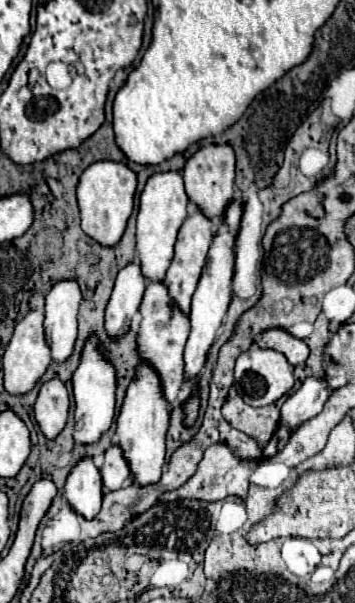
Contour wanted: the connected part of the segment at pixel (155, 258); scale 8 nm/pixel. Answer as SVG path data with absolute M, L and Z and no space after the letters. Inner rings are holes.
M166 170L166 172L156 172L148 178L148 182L142 190L142 196L140 196L138 232L136 232L138 260L140 260L140 266L142 266L142 272L146 278L162 280L166 276L166 270L174 256L176 234L188 216L186 208L188 208L188 196L186 196L180 172Z

